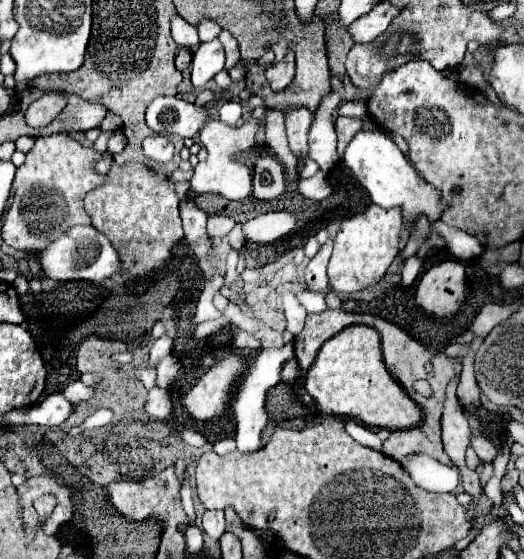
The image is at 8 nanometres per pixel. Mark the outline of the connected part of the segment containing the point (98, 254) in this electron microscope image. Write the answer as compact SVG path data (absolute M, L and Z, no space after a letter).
M77 225L69 229L61 239L57 239L47 249L37 253L37 257L47 277L55 281L85 279L85 281L103 283L103 281L113 279L117 273L121 273L121 259L119 259L117 249L95 227L85 227L85 225Z

